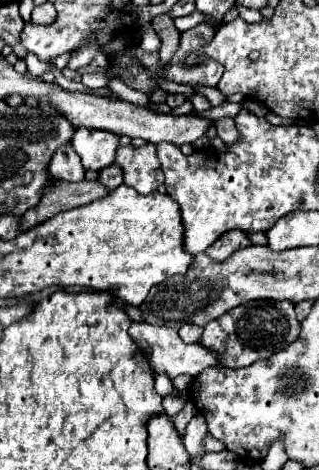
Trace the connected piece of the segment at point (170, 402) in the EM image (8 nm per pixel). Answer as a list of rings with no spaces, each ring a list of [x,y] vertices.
[[[167,395],[167,397],[163,397],[163,407],[165,407],[165,413],[169,415],[169,417],[173,417],[173,415],[177,415],[181,409],[183,409],[183,405],[185,405],[185,399],[181,399],[181,397],[175,397],[175,395]]]

